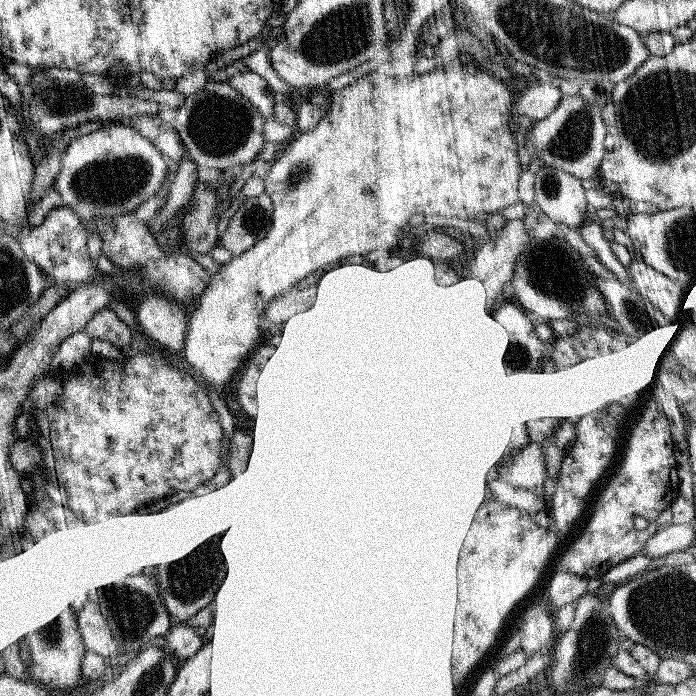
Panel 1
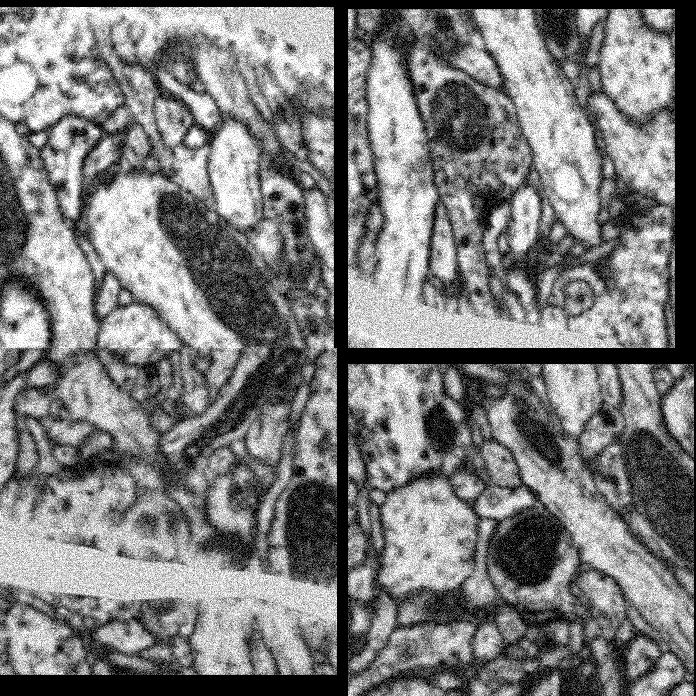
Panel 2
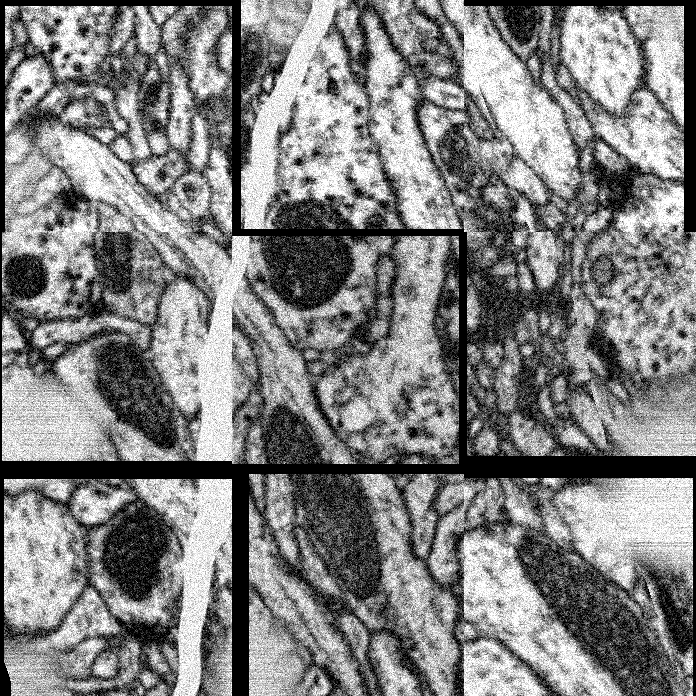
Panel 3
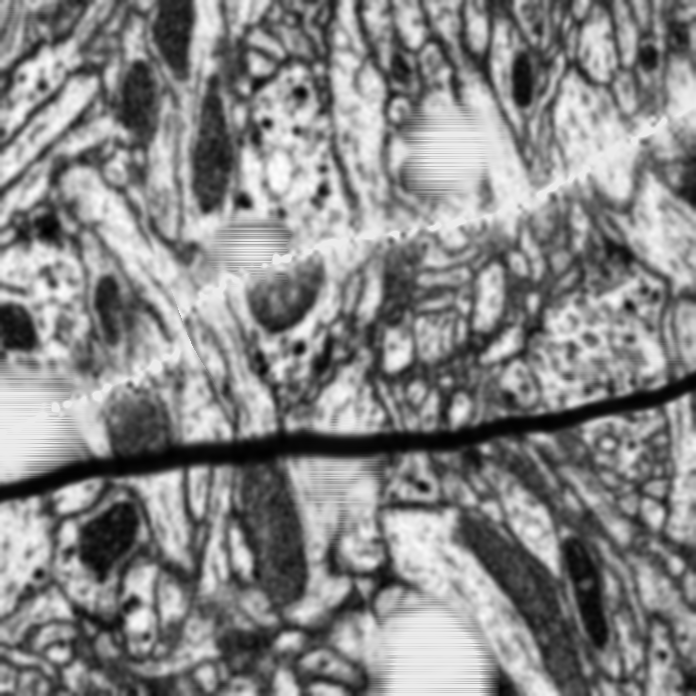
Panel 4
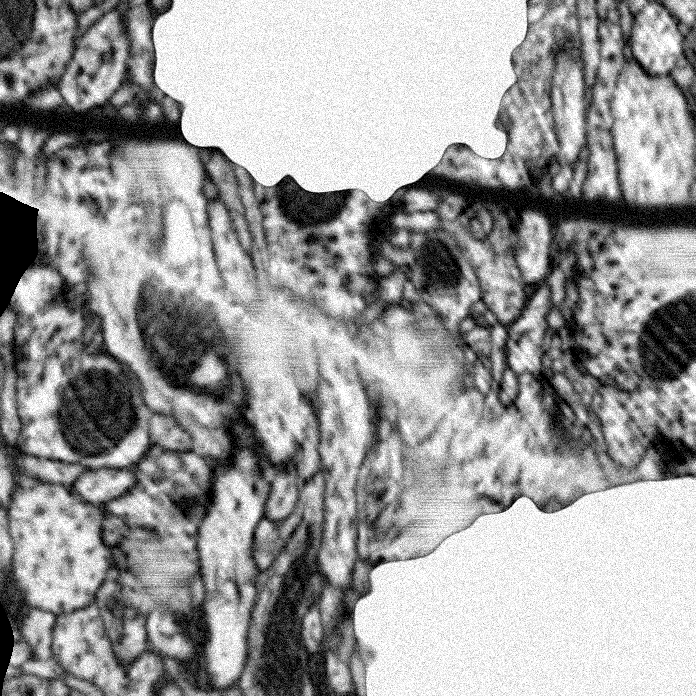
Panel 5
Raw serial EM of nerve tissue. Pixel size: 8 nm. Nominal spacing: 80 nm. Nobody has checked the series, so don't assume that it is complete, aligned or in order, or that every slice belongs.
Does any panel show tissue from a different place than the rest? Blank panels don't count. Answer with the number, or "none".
1

